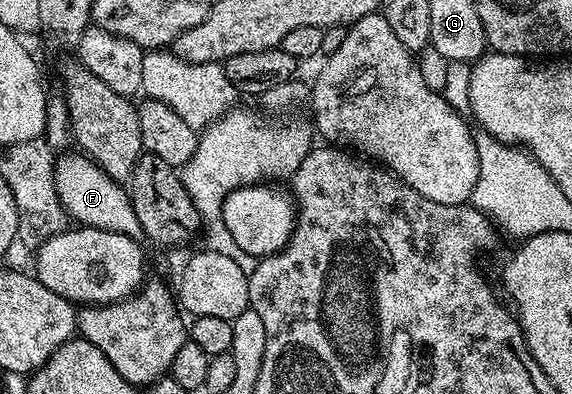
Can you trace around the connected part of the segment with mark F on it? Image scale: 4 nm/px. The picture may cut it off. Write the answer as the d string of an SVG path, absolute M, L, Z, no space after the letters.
M70 155L59 157L54 166L55 190L69 219L79 225L141 239L144 230L138 224L131 195L127 189L121 183L114 181L112 177L106 176L100 166L87 155Z

